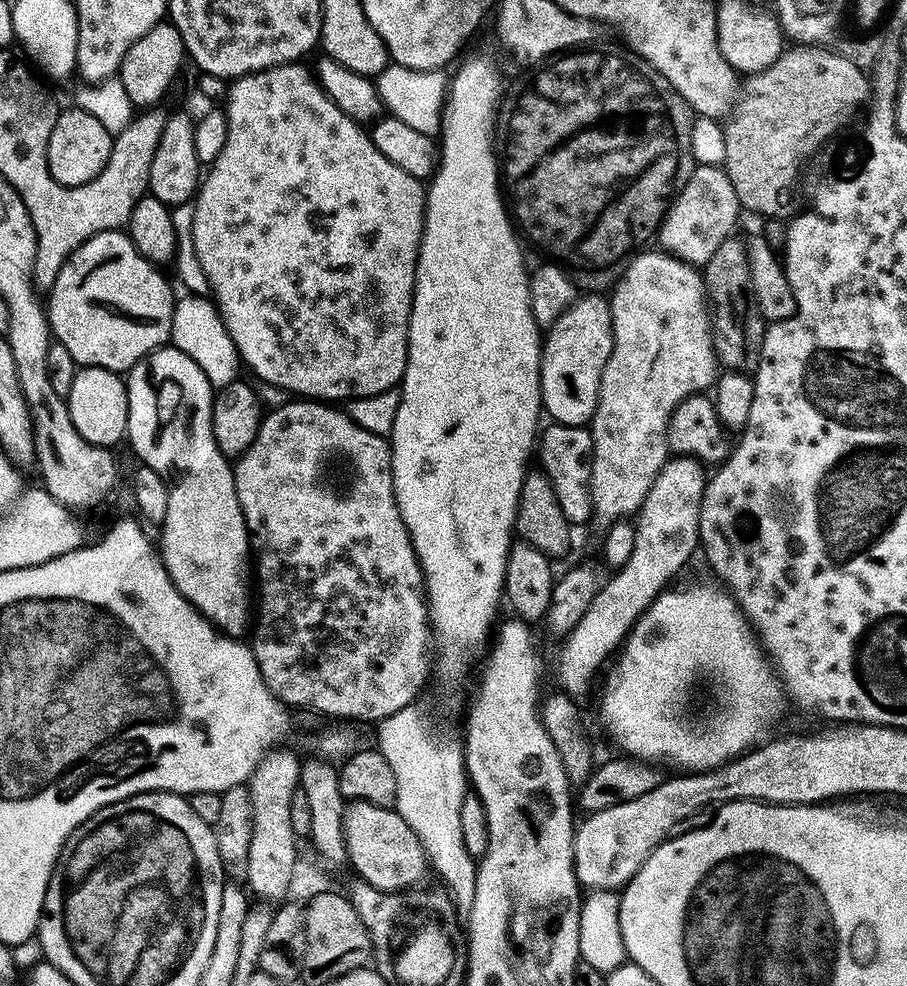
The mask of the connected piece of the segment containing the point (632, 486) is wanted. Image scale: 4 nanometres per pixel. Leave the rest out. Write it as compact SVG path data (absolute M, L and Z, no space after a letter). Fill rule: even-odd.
M663 250L648 251L641 251L627 261L624 277L617 282L616 293L610 296L612 353L602 370L600 397L590 421L592 510L595 523L603 526L637 515L646 494L650 494L654 478L669 459L668 421L673 410L688 396L711 389L718 379L703 275L693 265L685 264Z

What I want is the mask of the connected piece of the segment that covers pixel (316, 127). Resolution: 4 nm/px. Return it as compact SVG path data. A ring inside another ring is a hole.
M293 62L287 64L276 64L272 68L262 69L260 72L246 73L231 81L230 87L226 92L226 113L228 119L228 129L226 130L226 142L222 147L215 161L210 164L206 175L194 197L194 207L192 208L192 245L196 251L198 262L208 279L208 289L211 299L216 308L220 311L222 322L238 350L243 367L248 368L262 380L265 385L276 385L279 389L288 394L295 394L300 398L311 398L317 402L340 402L347 401L352 397L366 397L378 395L388 389L395 389L403 381L404 371L408 368L408 323L412 317L412 299L416 293L416 268L420 265L420 245L424 242L424 221L426 219L426 188L417 177L411 176L402 166L390 162L382 150L372 141L369 129L363 123L350 118L349 114L343 113L335 105L327 93L320 87L320 83L314 75L311 67L303 68L303 63Z

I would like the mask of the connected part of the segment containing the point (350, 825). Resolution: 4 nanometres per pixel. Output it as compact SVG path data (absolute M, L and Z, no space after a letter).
M359 798L353 799L344 809L344 842L348 852L347 861L358 872L357 877L381 892L404 892L404 889L418 885L430 872L430 861L418 836L394 808L380 807Z

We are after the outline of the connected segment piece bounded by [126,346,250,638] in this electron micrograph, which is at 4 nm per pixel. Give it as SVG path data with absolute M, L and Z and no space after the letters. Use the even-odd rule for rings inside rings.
M161 346L129 368L128 435L139 463L154 470L168 484L166 516L160 532L159 555L172 586L225 636L240 638L249 631L248 580L250 584L250 537L236 493L236 473L229 457L218 450L212 429L212 383L189 356L171 346Z

